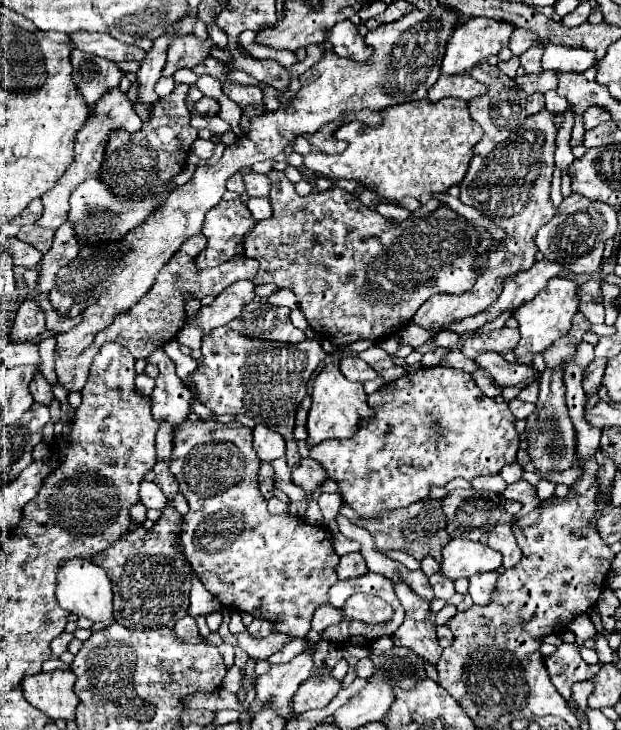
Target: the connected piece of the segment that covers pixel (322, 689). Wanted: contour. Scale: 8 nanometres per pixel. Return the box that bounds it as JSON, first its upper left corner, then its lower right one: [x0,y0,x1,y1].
[292,673,342,713]

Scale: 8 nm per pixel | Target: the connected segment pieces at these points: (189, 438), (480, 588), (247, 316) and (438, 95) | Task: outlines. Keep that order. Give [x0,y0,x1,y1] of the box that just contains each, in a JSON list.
[[170,421,338,638],[470,573,498,605],[228,299,306,343],[428,73,488,101]]

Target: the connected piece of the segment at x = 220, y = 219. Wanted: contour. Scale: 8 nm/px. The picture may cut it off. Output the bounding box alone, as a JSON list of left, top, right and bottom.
[196,199,256,269]

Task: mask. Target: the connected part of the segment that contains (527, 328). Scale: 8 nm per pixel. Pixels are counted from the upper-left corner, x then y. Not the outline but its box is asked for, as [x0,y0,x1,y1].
[514,277,580,357]

